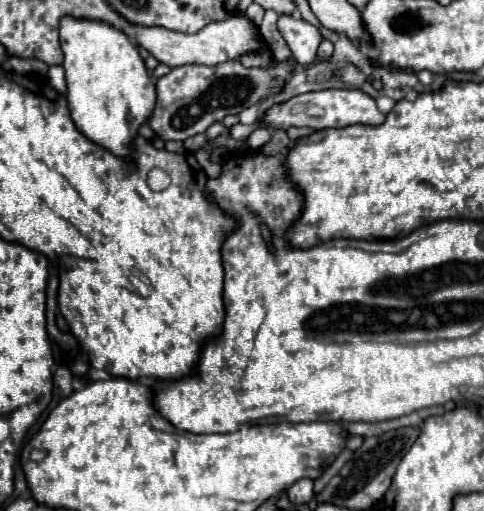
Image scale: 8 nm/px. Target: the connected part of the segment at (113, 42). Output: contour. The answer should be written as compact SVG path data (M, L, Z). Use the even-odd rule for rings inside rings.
M63 16L59 20L67 102L75 126L95 144L117 156L129 156L129 144L155 106L155 84L131 38L103 20Z

